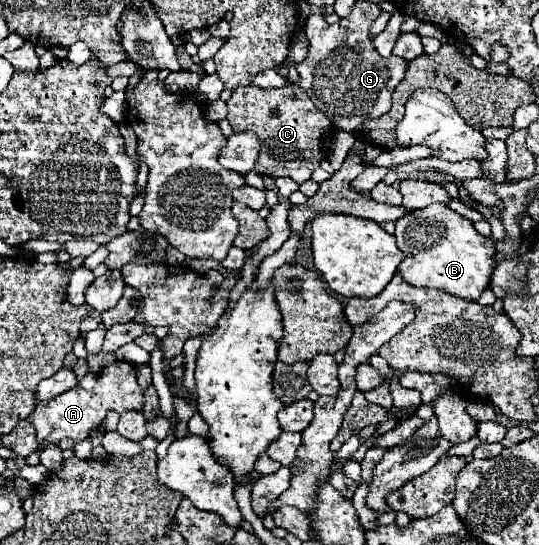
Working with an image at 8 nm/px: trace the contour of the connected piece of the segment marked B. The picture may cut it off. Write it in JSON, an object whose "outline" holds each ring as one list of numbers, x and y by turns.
{"outline":[[430,204,406,212,396,220,396,242,404,252,404,262,400,264,398,274,412,286,436,288,472,302,476,302,490,286,496,256,494,240,482,236,468,218,446,204]]}

